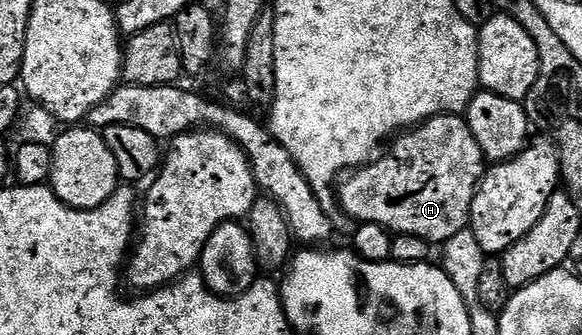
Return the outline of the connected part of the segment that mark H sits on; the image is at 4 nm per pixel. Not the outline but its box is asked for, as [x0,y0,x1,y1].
[338,115,485,243]

